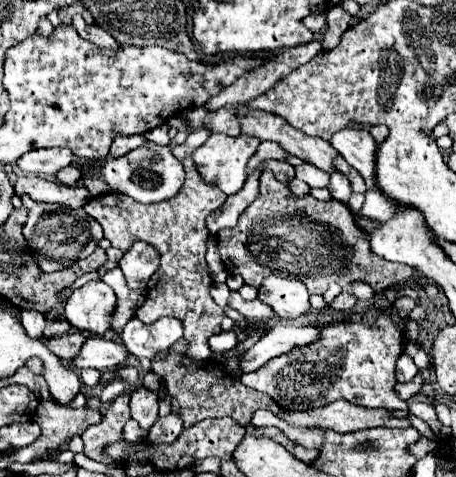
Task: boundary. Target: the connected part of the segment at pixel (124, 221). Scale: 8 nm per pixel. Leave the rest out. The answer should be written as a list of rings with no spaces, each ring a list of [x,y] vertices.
[[[198,128],[188,134],[184,144],[172,148],[172,154],[180,160],[186,172],[184,184],[176,196],[154,204],[140,204],[126,194],[110,192],[98,198],[90,198],[88,204],[84,206],[86,214],[92,216],[96,222],[100,222],[100,226],[104,228],[104,238],[108,238],[114,248],[126,252],[132,246],[132,242],[146,240],[160,252],[160,266],[150,278],[148,296],[138,312],[138,318],[144,324],[152,324],[162,316],[178,318],[184,327],[183,338],[188,342],[188,348],[182,354],[192,360],[212,358],[212,352],[208,348],[208,338],[222,332],[220,322],[224,318],[222,308],[210,296],[212,278],[208,264],[204,260],[206,240],[208,240],[204,220],[208,214],[212,214],[216,208],[224,204],[226,194],[222,194],[222,190],[218,190],[216,186],[206,186],[202,178],[198,178],[194,170],[194,162],[190,162],[190,154],[198,146],[202,146],[208,136],[210,130]]]

